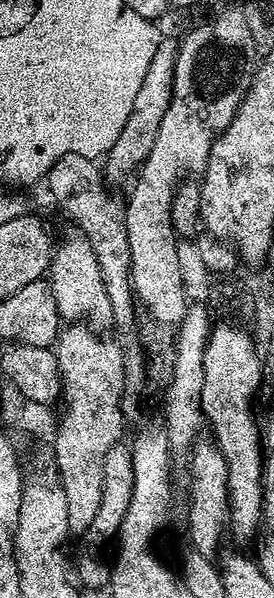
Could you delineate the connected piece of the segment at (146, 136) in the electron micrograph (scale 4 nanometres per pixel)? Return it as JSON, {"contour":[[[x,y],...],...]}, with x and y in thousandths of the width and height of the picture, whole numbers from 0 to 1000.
{"contour":[[[602,62],[577,74],[577,87],[562,87],[562,100],[547,100],[547,114],[533,114],[518,147],[504,147],[489,181],[474,194],[460,194],[460,207],[445,207],[445,221],[431,221],[431,234],[416,234],[416,241],[376,266],[372,289],[398,306],[445,303],[453,291],[493,293],[504,281],[540,266],[547,247],[562,247],[577,214],[591,214],[591,194],[606,194],[606,181],[620,181],[646,82],[650,70],[639,62],[631,65]]]}

